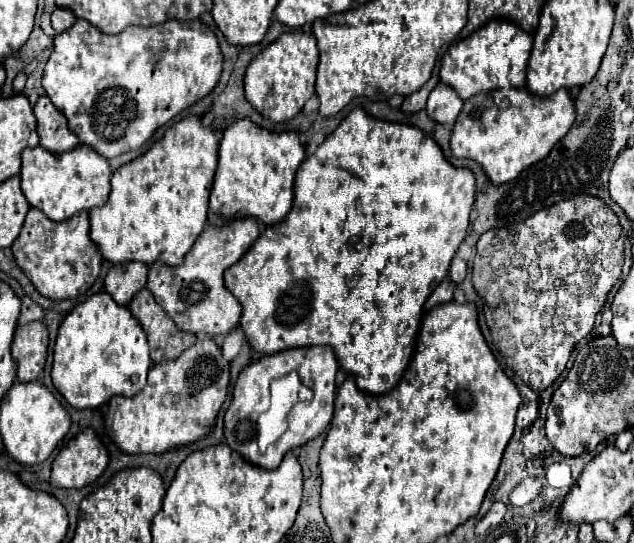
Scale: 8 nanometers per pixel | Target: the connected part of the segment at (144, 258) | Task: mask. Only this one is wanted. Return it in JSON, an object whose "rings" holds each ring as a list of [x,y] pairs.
{"rings":[[[189,115],[169,127],[165,135],[147,153],[119,167],[111,177],[111,193],[107,203],[89,211],[91,239],[95,241],[103,257],[115,265],[127,261],[141,261],[147,265],[163,261],[171,267],[181,265],[207,223],[209,193],[217,171],[217,151],[219,137],[215,135],[215,131],[203,125],[201,117]]]}

